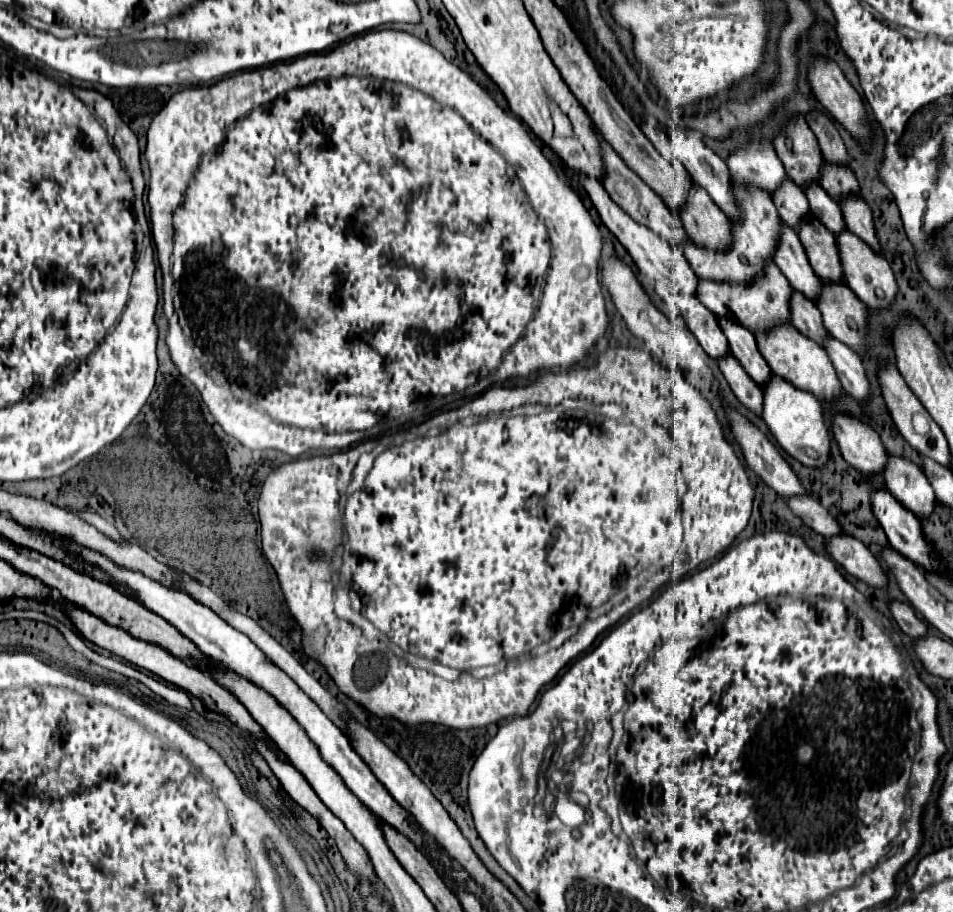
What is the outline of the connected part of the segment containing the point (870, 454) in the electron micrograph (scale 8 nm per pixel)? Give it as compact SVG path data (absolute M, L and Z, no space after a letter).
M834 414L832 436L848 464L864 474L882 472L886 464L886 450L880 436L868 424L850 414Z

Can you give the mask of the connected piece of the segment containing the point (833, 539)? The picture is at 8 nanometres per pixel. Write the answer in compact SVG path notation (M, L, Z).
M836 534L836 536L828 536L824 546L826 552L832 556L832 560L844 566L848 574L868 582L870 586L878 586L878 588L886 586L886 576L878 558L860 540L852 536Z

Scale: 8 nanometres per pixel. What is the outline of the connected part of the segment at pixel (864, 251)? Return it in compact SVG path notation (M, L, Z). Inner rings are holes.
M842 230L842 232L834 234L834 238L836 238L838 254L840 254L844 282L870 308L886 308L886 306L890 306L894 302L894 298L896 298L898 286L896 286L896 280L894 280L894 274L892 274L888 262L880 254L876 254L864 240L854 236L850 230Z

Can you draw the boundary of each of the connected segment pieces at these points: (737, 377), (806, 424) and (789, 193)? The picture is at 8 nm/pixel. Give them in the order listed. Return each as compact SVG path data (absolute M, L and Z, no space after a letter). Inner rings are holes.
M724 356L718 360L720 372L724 374L724 378L728 380L732 392L736 394L736 398L750 410L754 410L760 416L760 404L762 404L762 396L760 396L760 388L758 384L744 372L744 368L740 366L740 362L734 356Z
M770 374L770 380L762 386L762 394L764 394L762 418L768 424L770 432L776 436L778 444L802 464L820 466L822 462L826 462L830 452L830 432L828 432L828 426L824 424L824 412L816 396L812 396L806 390L794 388L794 384L790 384L778 374ZM808 448L816 450L820 458L810 458Z
M784 178L778 186L778 190L772 192L772 202L774 202L776 210L780 212L780 218L792 228L796 228L796 220L804 220L810 216L808 200L806 200L802 188L796 186L790 178Z

